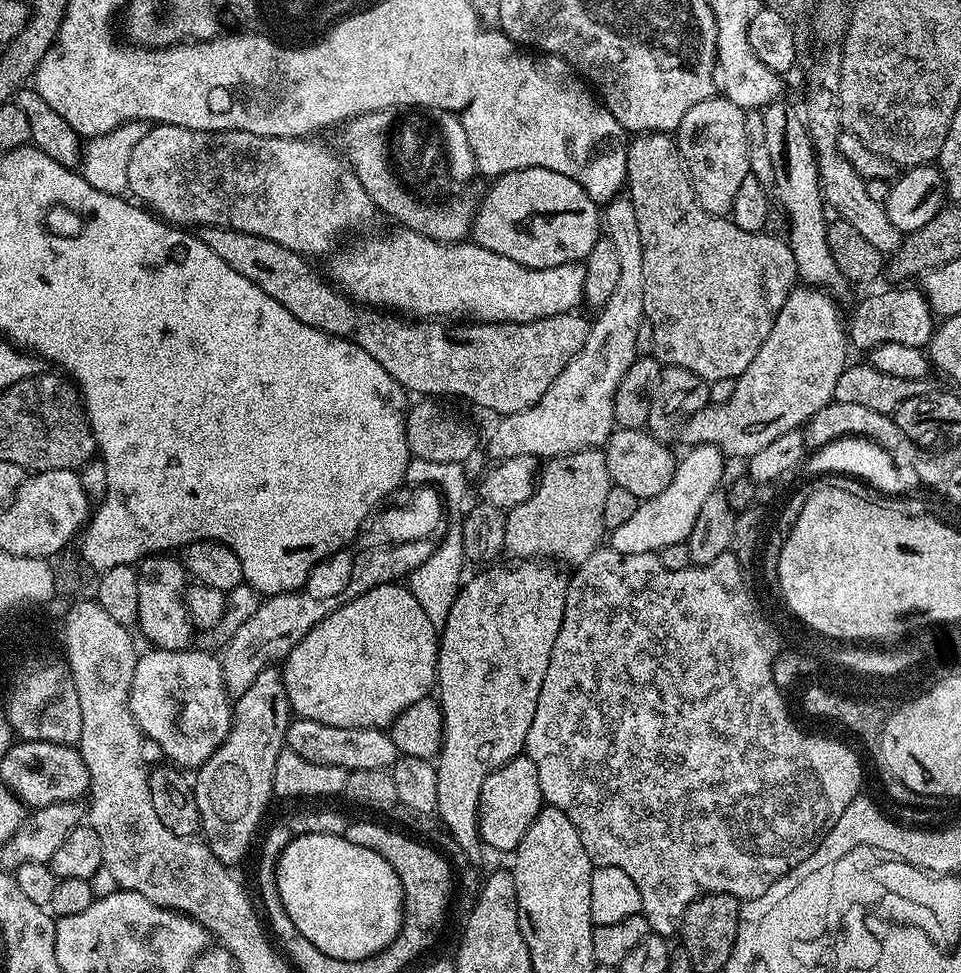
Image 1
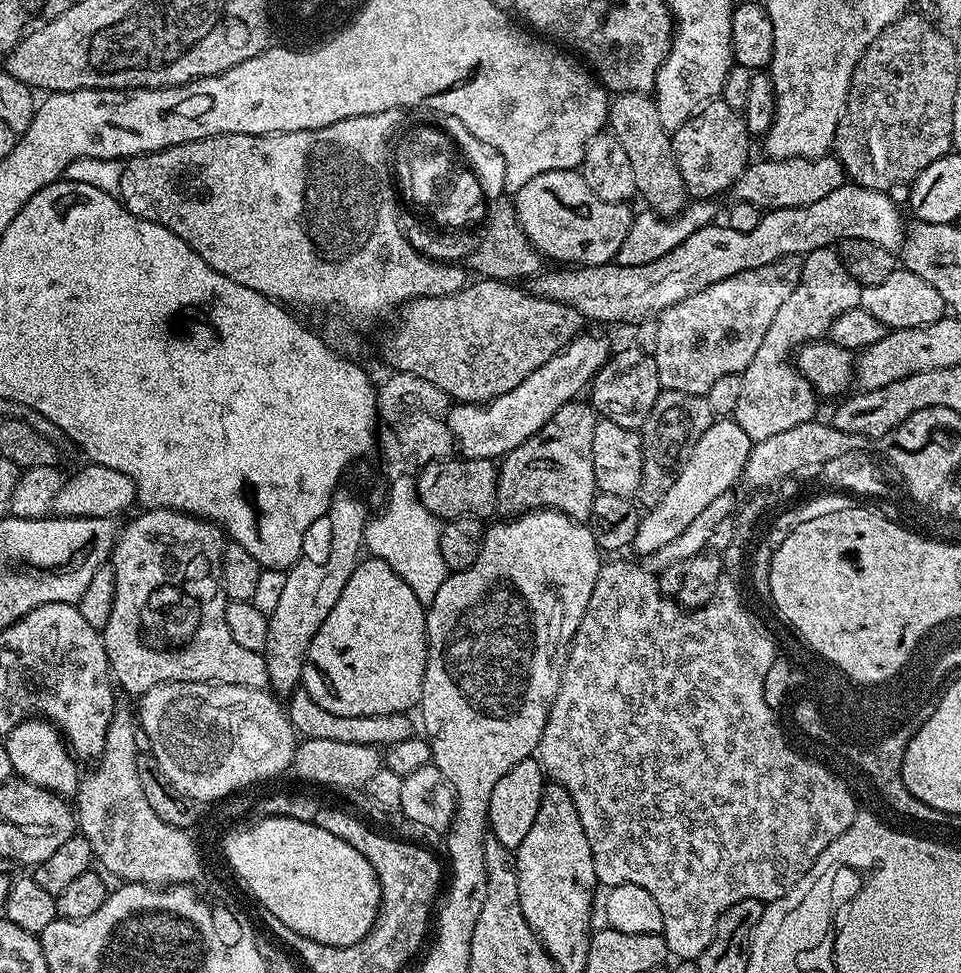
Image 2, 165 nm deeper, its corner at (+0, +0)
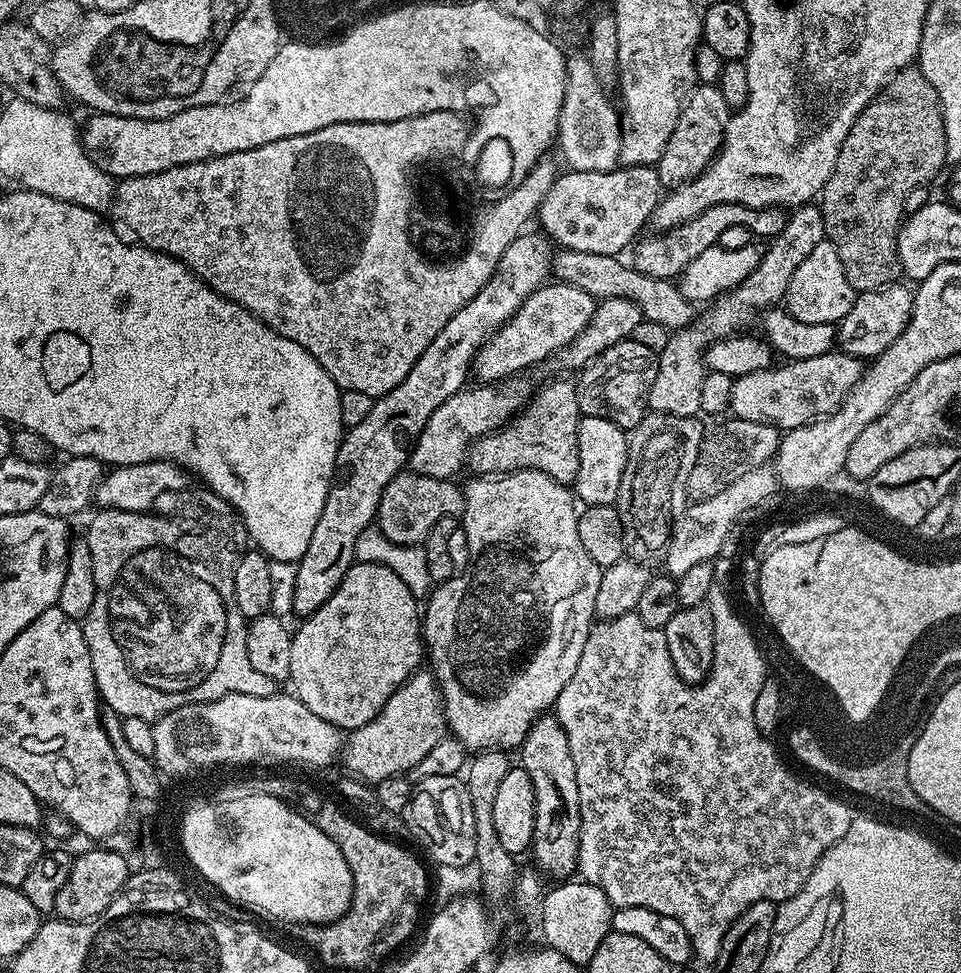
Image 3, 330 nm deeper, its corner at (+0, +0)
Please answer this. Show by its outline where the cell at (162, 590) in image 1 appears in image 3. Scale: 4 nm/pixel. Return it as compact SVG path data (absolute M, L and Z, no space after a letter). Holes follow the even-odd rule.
M207 490L201 491L200 504L204 509L193 516L156 516L146 512L127 512L106 508L97 511L96 517L88 524L86 539L90 546L90 558L94 562L94 606L90 614L82 621L86 646L90 650L90 662L94 666L96 689L100 691L101 701L115 710L120 717L142 718L155 722L167 712L178 710L187 704L201 704L222 698L225 694L250 694L251 696L271 696L277 691L277 681L266 678L259 670L250 666L250 657L246 654L246 634L248 633L243 614L234 602L234 570L246 545L248 532L240 521L240 514L233 510L221 496Z

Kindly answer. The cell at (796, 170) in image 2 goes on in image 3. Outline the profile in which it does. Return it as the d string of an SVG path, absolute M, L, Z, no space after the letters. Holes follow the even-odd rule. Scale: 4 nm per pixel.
M741 204L710 206L710 210L702 210L702 214L678 226L661 231L659 234L652 234L656 236L645 235L635 245L636 253L630 257L630 260L639 272L650 278L675 281L680 273L686 270L686 266L690 266L690 262L694 262L694 258L702 254L702 250L710 250L719 245L722 230L727 230L730 226L746 226L752 231L753 237L775 238L784 229L785 219L786 212L783 208L747 208Z

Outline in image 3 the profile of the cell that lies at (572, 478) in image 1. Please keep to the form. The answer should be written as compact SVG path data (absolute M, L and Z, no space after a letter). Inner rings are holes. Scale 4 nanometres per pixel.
M571 379L552 380L545 388L540 388L537 392L535 389L534 395L523 409L517 412L499 432L487 432L484 436L479 436L469 446L467 467L469 469L472 467L476 476L494 476L502 472L517 472L533 468L550 478L554 478L559 484L575 485L578 474L578 426L580 418L575 383Z

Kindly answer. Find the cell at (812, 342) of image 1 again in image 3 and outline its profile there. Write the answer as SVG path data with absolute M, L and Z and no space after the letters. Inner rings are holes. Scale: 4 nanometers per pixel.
M826 238L818 242L818 246L814 246L810 255L802 261L802 266L794 270L794 278L790 278L783 303L788 313L798 318L798 322L839 322L849 314L857 295L854 286L850 286L850 278L846 278L838 250L834 250L834 246Z

